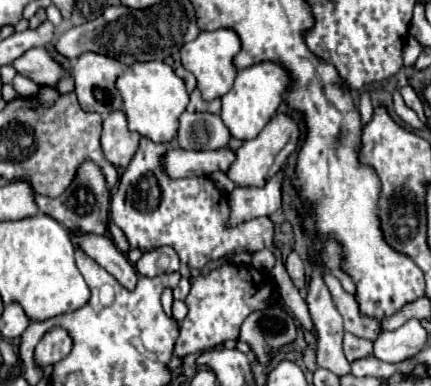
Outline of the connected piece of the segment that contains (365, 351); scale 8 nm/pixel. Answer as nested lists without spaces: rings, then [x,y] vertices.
[[[344,334],[344,354],[350,362],[358,360],[358,358],[366,358],[372,356],[372,340],[364,340],[364,338],[356,338],[354,334]]]

